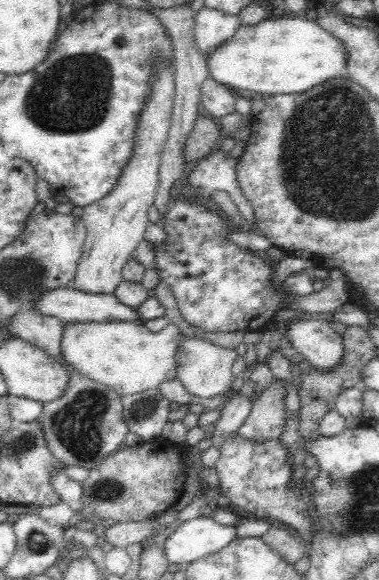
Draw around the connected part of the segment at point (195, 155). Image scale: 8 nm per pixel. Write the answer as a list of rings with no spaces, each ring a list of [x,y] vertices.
[[[209,116],[198,118],[185,137],[183,158],[186,164],[209,156],[220,134],[221,128],[215,119]]]

